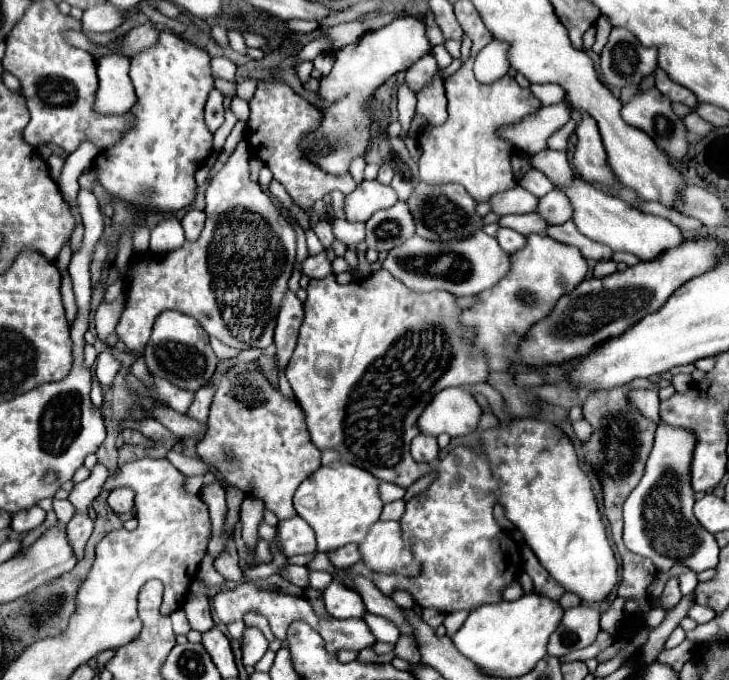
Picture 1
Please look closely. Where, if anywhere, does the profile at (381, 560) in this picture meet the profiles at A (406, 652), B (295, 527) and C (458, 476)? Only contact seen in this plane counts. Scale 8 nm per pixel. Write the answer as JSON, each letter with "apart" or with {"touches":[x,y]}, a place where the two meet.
{"A":"apart","B":"apart","C":{"touches":[398,574]}}

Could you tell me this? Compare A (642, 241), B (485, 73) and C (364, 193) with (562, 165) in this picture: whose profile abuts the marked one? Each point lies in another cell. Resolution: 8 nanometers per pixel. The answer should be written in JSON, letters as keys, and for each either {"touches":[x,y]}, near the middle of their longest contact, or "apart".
{"A":{"touches":[568,183]},"B":"apart","C":"apart"}

